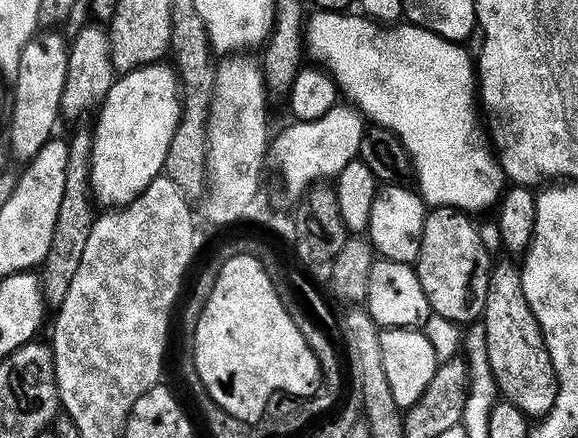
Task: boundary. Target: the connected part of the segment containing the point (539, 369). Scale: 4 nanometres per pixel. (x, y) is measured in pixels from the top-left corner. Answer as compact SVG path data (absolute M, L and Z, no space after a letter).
M510 257L497 258L487 281L486 303L480 324L486 335L486 355L497 392L525 416L538 419L549 413L557 398L557 377L541 329L522 292L519 266Z

